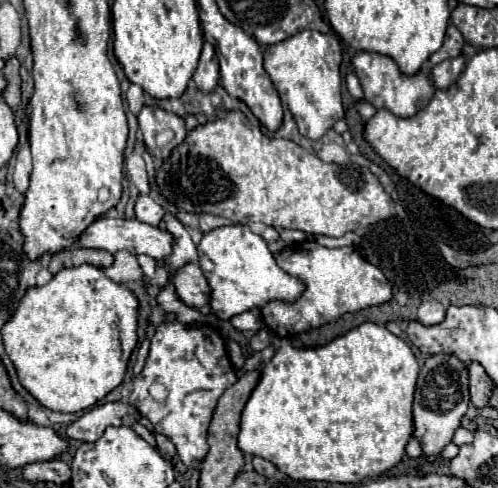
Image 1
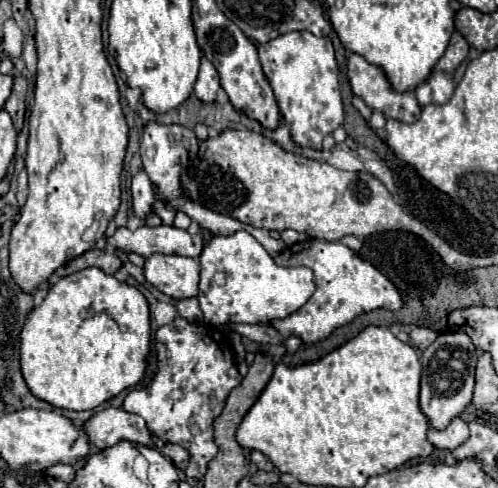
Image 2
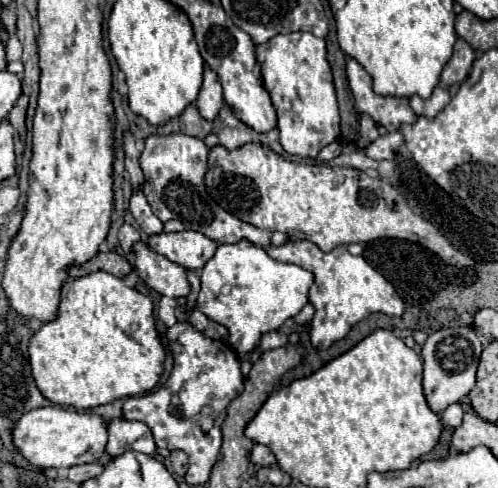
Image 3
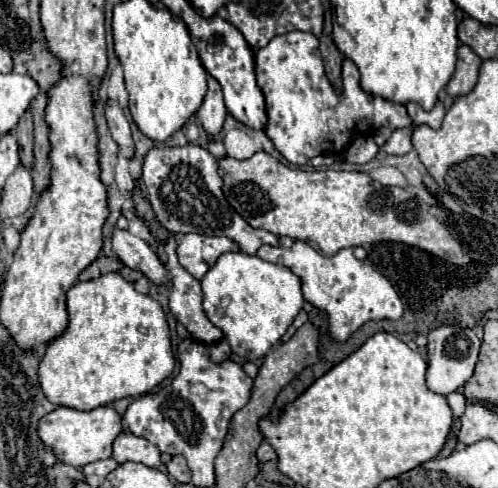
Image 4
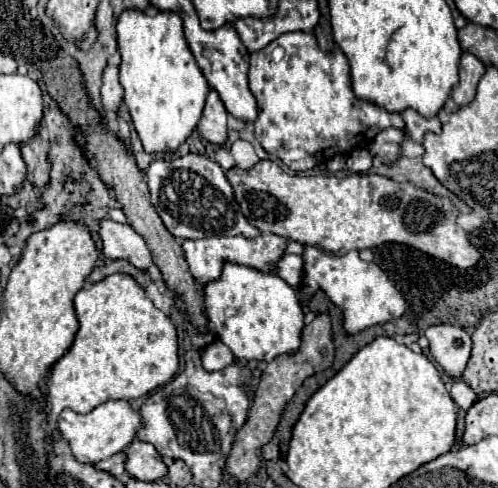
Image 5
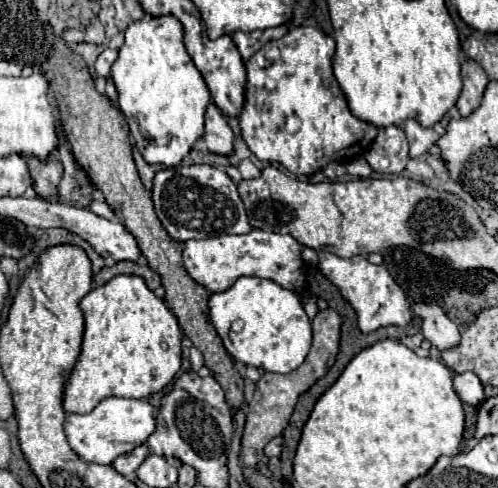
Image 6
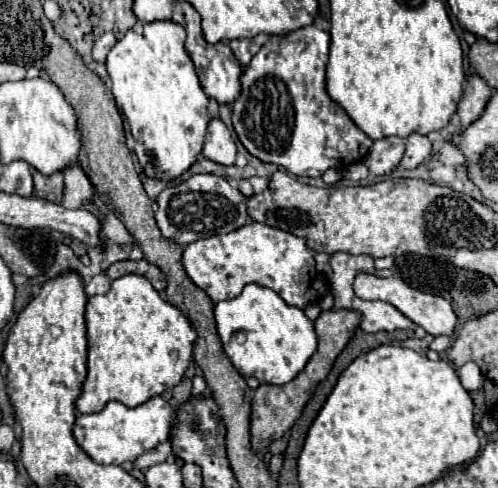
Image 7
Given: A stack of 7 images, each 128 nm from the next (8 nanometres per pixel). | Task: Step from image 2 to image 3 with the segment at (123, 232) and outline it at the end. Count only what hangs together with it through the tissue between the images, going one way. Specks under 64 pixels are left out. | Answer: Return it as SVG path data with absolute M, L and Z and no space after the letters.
M184 230L152 234L148 236L146 246L158 254L164 254L172 262L178 262L190 270L198 270L214 256L218 244L196 230Z

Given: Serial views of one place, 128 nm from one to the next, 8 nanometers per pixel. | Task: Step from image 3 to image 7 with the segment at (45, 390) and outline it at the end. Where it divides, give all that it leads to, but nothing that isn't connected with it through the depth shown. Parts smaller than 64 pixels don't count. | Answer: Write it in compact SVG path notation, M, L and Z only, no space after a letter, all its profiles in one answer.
M136 274L116 278L106 294L88 300L86 330L88 374L74 404L80 414L100 412L110 400L134 408L174 388L192 360L196 340L196 330L188 318L162 300L144 276Z

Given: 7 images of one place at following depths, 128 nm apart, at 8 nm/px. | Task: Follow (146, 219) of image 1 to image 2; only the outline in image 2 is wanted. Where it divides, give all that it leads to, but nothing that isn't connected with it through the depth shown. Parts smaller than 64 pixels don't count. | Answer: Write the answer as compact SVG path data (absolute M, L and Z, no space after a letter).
M138 172L132 178L132 208L140 220L148 218L154 212L154 192L146 172Z

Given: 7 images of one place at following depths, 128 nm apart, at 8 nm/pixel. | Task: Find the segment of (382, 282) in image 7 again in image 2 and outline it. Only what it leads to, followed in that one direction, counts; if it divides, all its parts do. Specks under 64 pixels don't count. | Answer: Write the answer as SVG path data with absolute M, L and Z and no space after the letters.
M444 332L422 354L422 380L420 380L420 410L430 426L444 430L472 400L474 366L478 352L464 332Z

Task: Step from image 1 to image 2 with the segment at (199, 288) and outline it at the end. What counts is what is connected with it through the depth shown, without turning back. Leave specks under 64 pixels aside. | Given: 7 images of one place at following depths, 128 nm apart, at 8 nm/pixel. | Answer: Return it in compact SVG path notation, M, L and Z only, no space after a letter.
M154 254L144 264L146 280L174 300L198 296L198 262L186 256Z

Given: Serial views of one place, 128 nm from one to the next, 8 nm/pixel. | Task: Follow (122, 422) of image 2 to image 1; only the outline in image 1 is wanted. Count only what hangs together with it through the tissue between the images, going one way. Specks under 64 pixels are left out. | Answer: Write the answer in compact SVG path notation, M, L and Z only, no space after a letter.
M108 402L94 406L66 428L70 440L96 442L108 426L132 426L138 420L136 408L128 402Z

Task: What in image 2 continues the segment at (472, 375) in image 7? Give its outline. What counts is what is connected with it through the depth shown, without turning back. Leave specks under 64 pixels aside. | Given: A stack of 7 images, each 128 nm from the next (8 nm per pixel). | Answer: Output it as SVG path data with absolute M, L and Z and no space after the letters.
M454 418L450 422L448 428L444 430L434 430L430 428L426 434L428 442L436 448L444 448L444 450L454 450L460 444L464 444L464 440L468 440L468 424L462 418Z

